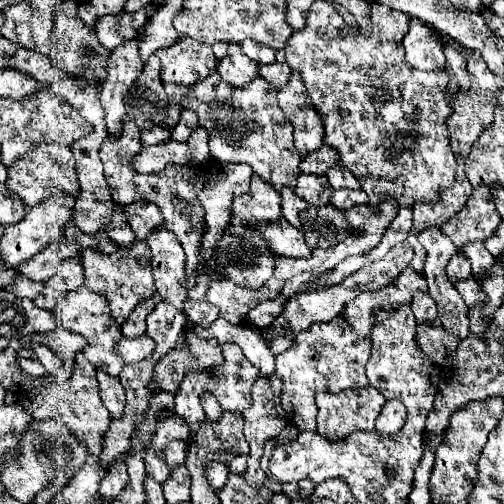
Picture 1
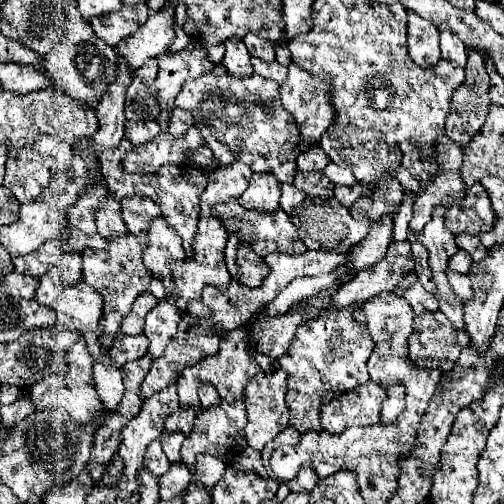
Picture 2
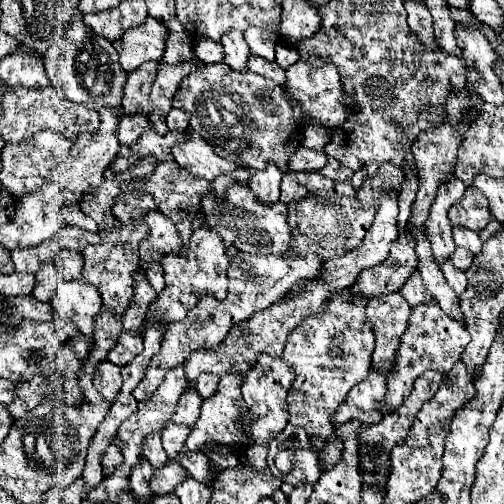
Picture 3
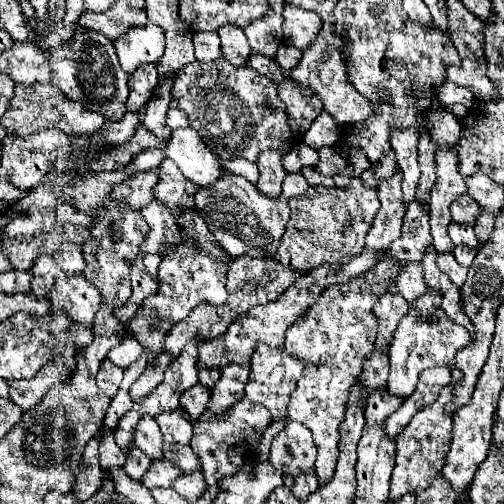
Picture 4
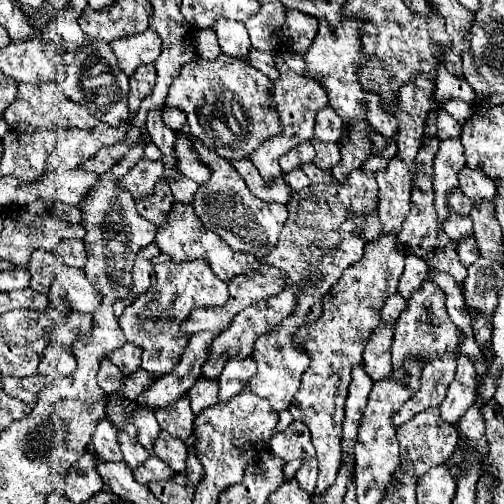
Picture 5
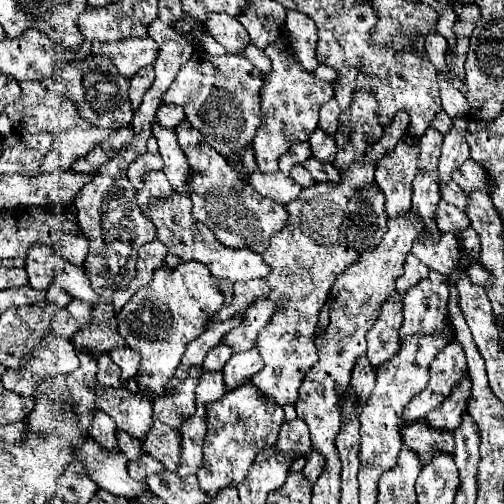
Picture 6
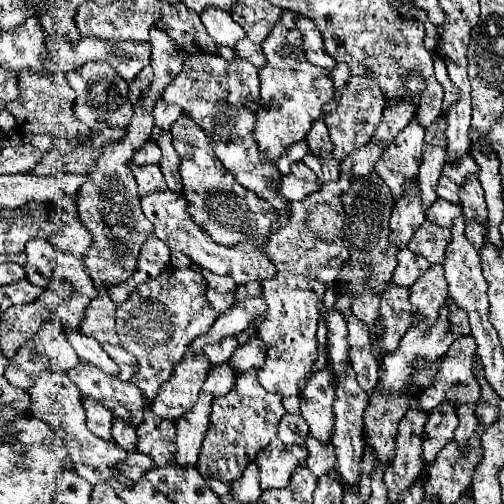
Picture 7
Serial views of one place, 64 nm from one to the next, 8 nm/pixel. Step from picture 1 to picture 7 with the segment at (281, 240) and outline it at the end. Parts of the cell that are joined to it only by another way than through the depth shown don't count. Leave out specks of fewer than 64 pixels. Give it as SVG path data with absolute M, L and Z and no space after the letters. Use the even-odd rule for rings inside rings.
M182 112L176 124L170 128L172 144L180 156L180 176L184 184L184 198L188 200L188 212L192 220L204 228L218 244L240 244L240 240L252 240L252 244L264 244L270 236L268 228L276 218L266 200L260 200L252 190L236 184L216 154L208 144L208 134L186 114Z

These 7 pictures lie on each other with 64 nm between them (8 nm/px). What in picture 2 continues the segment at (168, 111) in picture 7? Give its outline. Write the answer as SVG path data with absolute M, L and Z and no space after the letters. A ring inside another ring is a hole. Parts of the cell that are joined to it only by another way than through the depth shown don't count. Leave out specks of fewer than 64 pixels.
M174 108L172 114L170 114L170 120L168 120L168 132L180 136L180 134L184 134L192 124L194 124L194 120L192 120L192 114L190 114L190 112L184 112L184 110L180 110L180 108Z

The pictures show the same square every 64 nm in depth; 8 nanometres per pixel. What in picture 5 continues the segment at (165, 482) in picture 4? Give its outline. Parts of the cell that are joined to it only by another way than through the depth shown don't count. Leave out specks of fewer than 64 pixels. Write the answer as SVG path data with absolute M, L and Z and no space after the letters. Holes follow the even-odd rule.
M148 456L148 460L134 470L134 478L140 484L148 484L152 480L166 480L168 476L174 476L174 472L156 456Z

